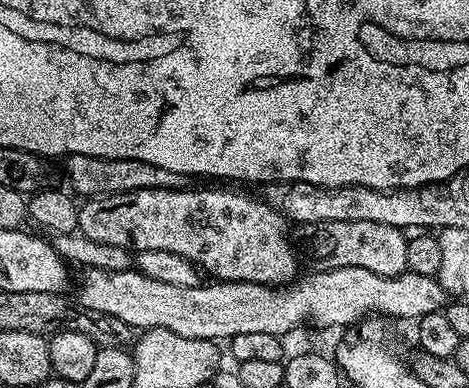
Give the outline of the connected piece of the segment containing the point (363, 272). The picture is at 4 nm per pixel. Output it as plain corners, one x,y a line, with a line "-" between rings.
86,267
83,275
76,279
76,287
78,283
78,299
77,302
85,307
88,311
99,311
100,313
108,313
108,317
120,317
120,321
124,321
128,326
135,329
149,329
151,327
159,327
160,329
172,329
172,333
180,333
180,337
196,337
197,339
213,339
215,341
228,341
232,337
236,337
236,333
272,333
279,337
286,337
289,331
294,331
297,327
302,327
305,323
315,323
318,327
350,327
371,318
385,317
387,320
393,319
410,319
416,321
420,317
424,317
433,311
440,311
445,308
448,302
446,290
438,284
437,278
433,275
421,275
420,273
412,273
406,271
403,275
396,277
380,277
380,273
372,273
369,269
356,269
349,267
348,269
332,269
331,271
315,270
315,275
303,274
301,277
295,278
293,283
285,285
267,285
265,283
223,283
221,281
206,281
197,287
185,287
184,285
168,285
165,281
152,281
152,277
144,277
144,273
140,273
137,269
128,271
109,271
108,269
96,269
95,267

